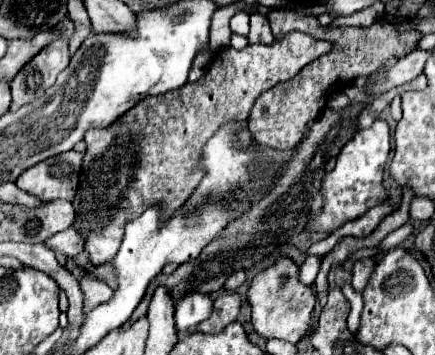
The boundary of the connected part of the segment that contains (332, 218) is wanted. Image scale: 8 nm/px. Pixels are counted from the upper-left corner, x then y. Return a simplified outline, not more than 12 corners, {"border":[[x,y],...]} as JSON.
{"border":[[383,119],[349,139],[307,231],[335,231],[385,201]]}

